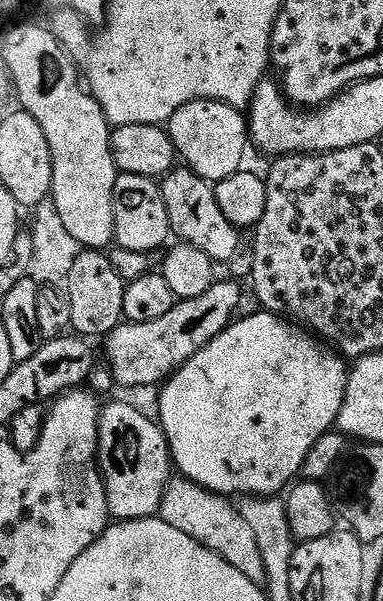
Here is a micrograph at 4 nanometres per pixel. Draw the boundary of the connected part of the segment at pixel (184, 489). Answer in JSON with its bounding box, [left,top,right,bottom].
[158,478,266,585]

